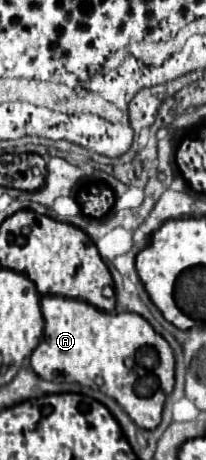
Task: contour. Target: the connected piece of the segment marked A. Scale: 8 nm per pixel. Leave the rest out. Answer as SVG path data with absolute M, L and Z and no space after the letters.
M44 295L43 341L31 353L31 369L53 383L79 383L115 399L141 429L155 429L167 395L175 385L175 359L169 343L137 313L105 313L93 305Z

